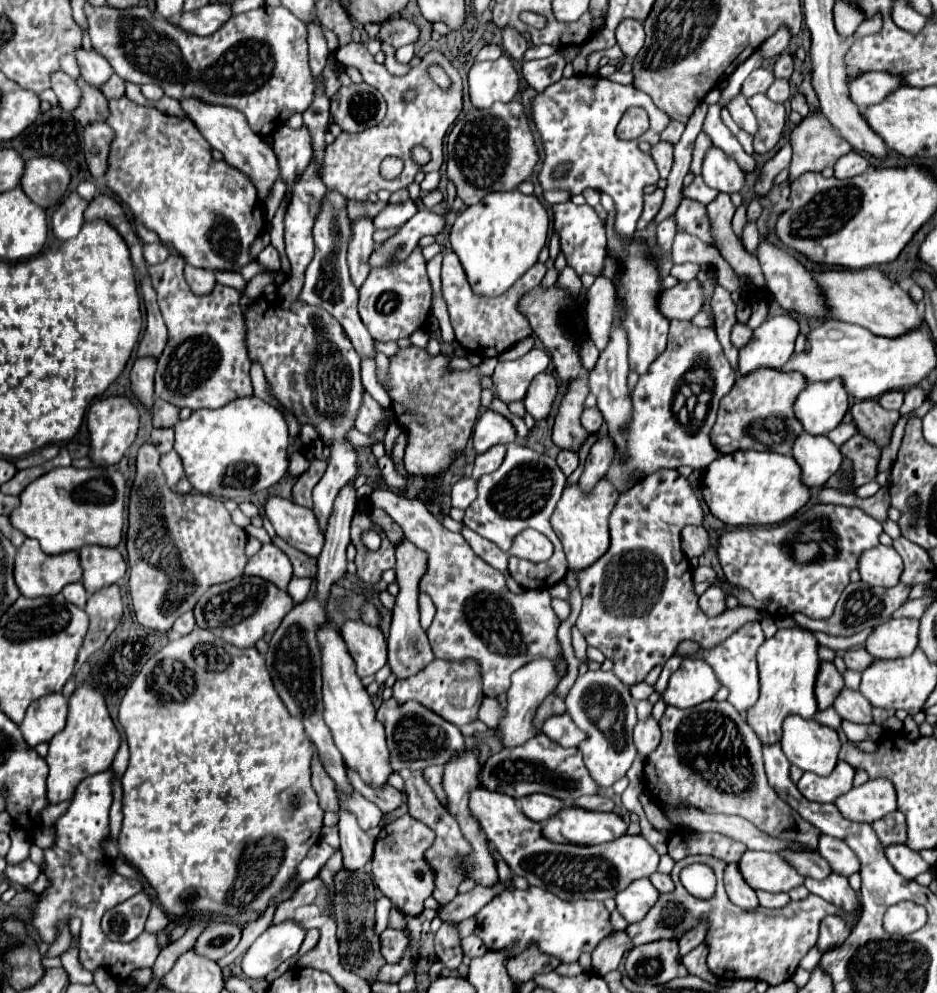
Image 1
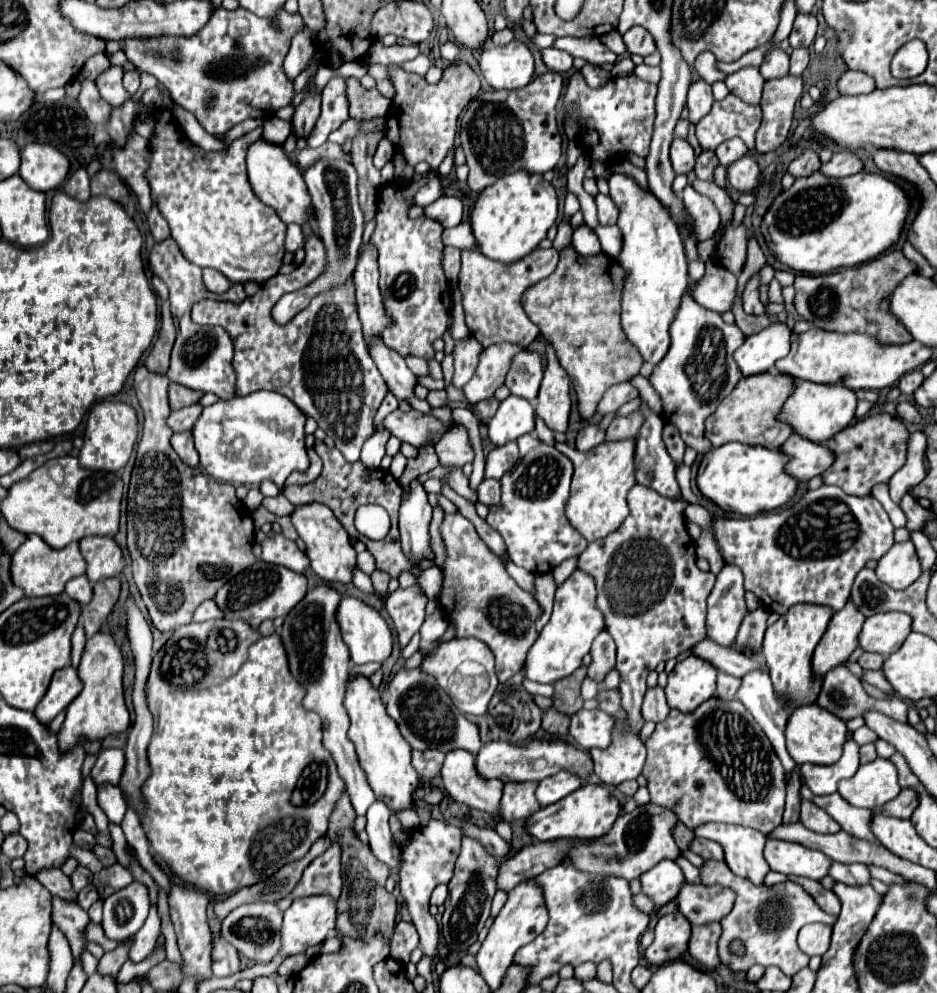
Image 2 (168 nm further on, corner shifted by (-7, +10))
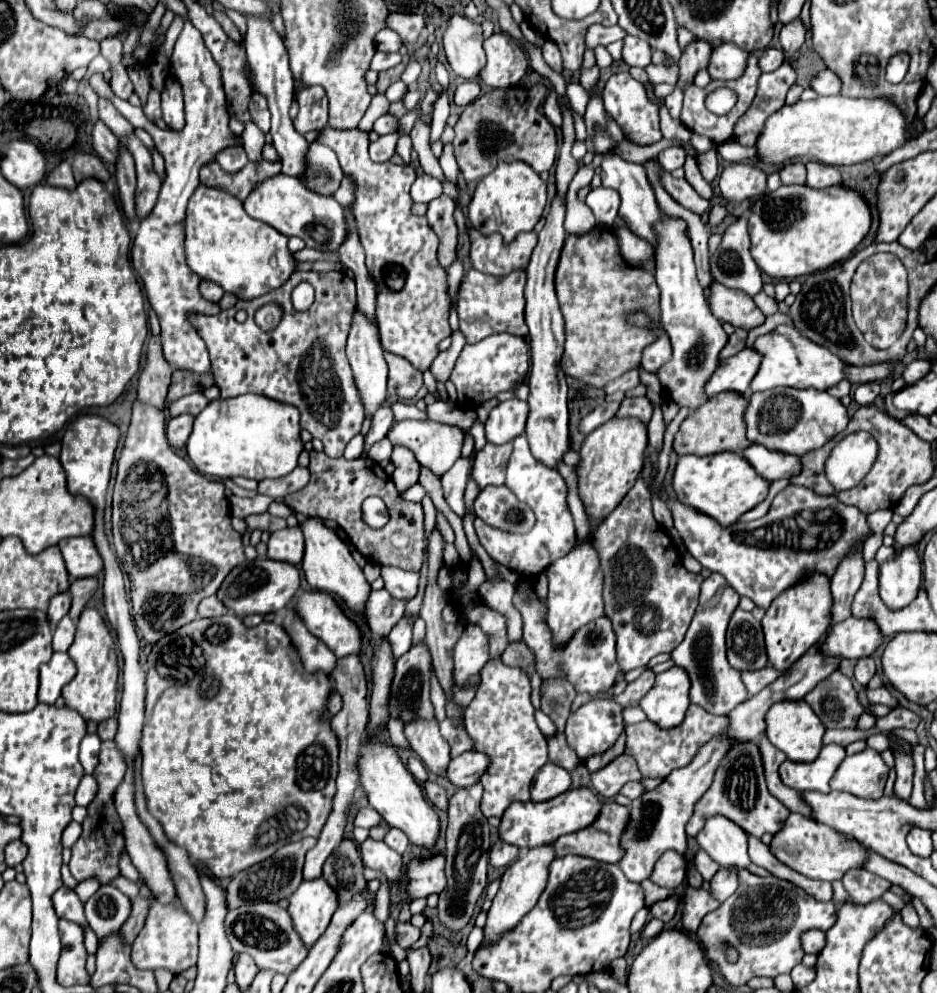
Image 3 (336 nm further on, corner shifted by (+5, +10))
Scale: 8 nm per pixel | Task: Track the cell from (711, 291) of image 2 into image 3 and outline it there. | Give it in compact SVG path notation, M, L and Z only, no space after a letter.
M714 279L710 283L708 307L718 319L742 329L752 329L766 319L764 313L754 305L754 301L746 293L738 289L728 289Z

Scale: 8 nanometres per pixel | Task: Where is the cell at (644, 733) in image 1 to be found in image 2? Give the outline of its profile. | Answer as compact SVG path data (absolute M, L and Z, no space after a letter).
M660 685L656 687L648 687L646 697L644 697L644 705L642 705L642 715L646 721L664 721L670 713L670 707L666 703L666 695L664 689Z

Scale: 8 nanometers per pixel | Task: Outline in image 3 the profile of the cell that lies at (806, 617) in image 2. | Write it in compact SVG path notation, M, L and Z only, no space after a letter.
M810 573L806 581L800 585L794 585L786 589L782 595L778 595L772 605L768 607L764 619L762 619L762 631L766 641L766 655L770 667L776 671L786 671L792 663L796 663L816 641L822 639L822 635L828 629L830 623L830 581L824 575Z

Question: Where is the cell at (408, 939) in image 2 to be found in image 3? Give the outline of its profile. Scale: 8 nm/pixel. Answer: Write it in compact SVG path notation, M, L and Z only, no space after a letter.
M396 923L396 943L402 949L408 949L412 943L416 943L420 937L420 929L412 923Z

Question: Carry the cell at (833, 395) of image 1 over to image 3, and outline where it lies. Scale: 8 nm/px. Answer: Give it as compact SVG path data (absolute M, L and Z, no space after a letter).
M776 387L770 391L754 393L744 417L748 425L746 435L752 443L760 443L768 449L778 449L792 455L804 455L810 449L822 447L848 425L846 407L836 397L824 391L792 387Z

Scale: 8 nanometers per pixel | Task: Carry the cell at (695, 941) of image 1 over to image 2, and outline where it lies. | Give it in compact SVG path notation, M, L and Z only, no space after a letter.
M686 883L678 895L678 909L694 925L720 921L734 907L736 893L722 885L692 885Z

